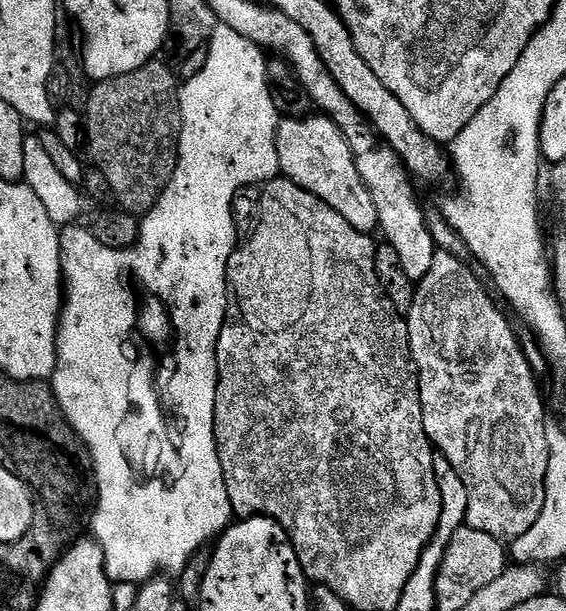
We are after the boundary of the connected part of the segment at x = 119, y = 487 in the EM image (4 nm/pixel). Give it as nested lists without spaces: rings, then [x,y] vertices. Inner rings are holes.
[[[220,24],[209,37],[207,47],[209,55],[198,74],[189,78],[189,83],[180,87],[181,91],[181,143],[177,149],[177,167],[173,173],[171,184],[163,192],[163,196],[151,208],[149,213],[140,219],[140,239],[128,250],[107,248],[95,240],[92,229],[81,227],[81,224],[66,226],[61,235],[61,276],[63,279],[64,302],[61,317],[57,324],[57,366],[53,370],[51,385],[53,394],[65,418],[73,425],[78,438],[85,443],[85,449],[93,460],[93,473],[97,483],[95,509],[91,514],[92,537],[99,545],[105,557],[105,571],[110,582],[116,584],[131,582],[144,584],[150,578],[162,574],[177,576],[188,561],[202,548],[208,547],[218,536],[225,533],[234,521],[231,500],[227,496],[227,484],[223,476],[223,468],[219,464],[219,452],[215,444],[215,392],[217,391],[217,341],[221,328],[225,324],[225,312],[229,307],[231,291],[228,287],[227,272],[229,258],[238,245],[237,226],[233,223],[233,197],[244,186],[256,187],[258,184],[270,182],[281,174],[279,152],[277,151],[277,124],[279,111],[275,99],[271,96],[267,76],[265,75],[266,55],[260,46],[251,40],[239,36],[235,28],[227,28]],[[129,256],[135,261],[129,266]],[[121,422],[121,430],[107,430],[107,426],[117,426]]]

